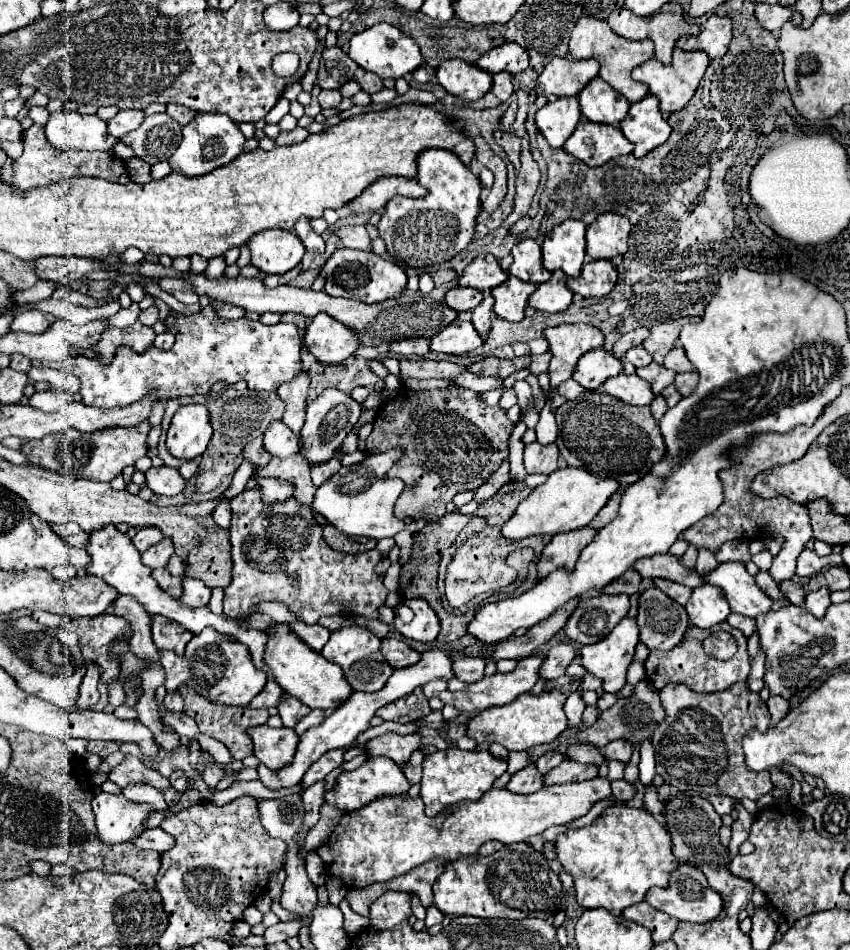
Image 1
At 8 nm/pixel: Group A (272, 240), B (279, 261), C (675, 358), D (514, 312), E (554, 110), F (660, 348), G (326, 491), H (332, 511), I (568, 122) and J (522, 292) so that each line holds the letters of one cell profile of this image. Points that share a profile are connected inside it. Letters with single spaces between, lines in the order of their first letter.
A B
C
D J
E I
F
G H

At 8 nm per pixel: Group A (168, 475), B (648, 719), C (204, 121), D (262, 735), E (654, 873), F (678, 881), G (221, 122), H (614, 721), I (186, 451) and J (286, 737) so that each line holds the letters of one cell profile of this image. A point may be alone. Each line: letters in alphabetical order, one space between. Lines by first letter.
A
B H
C G
D J
E
F
I

